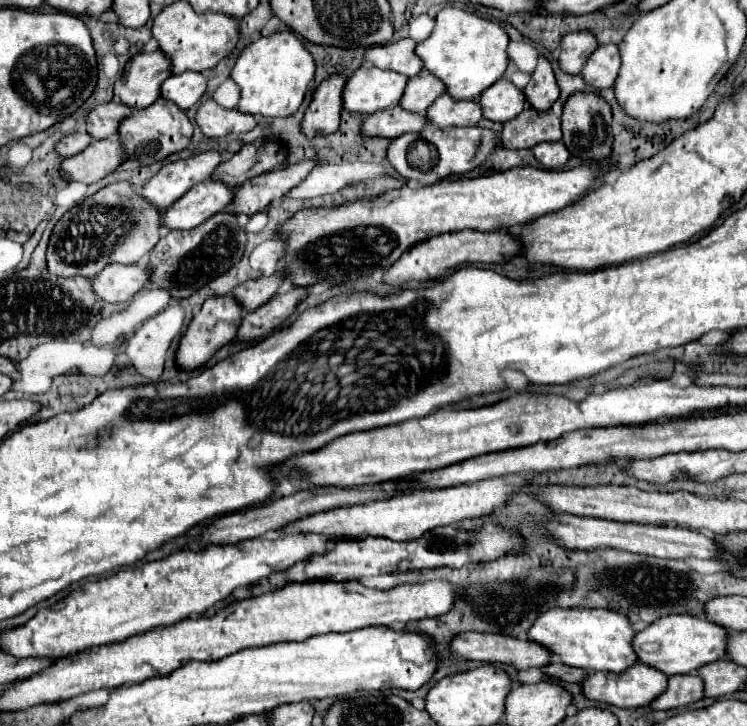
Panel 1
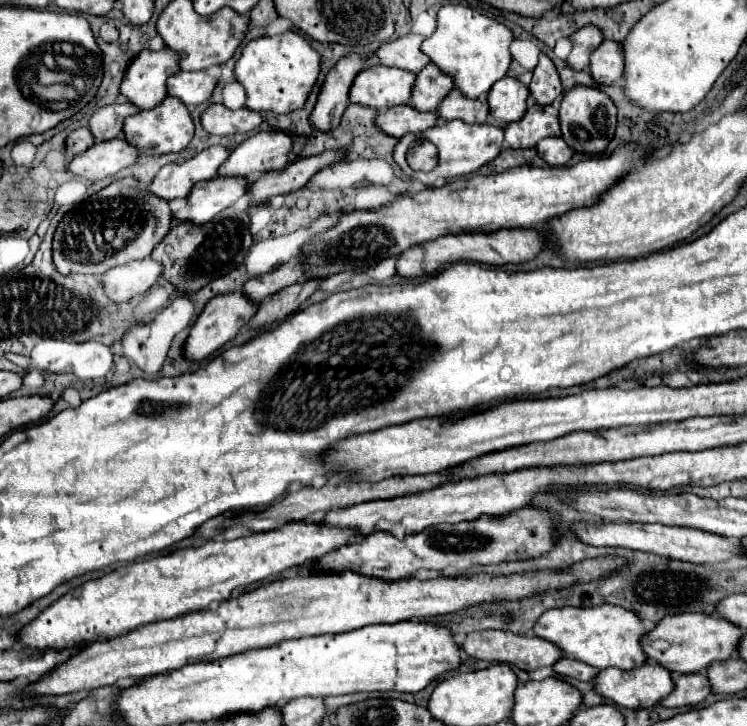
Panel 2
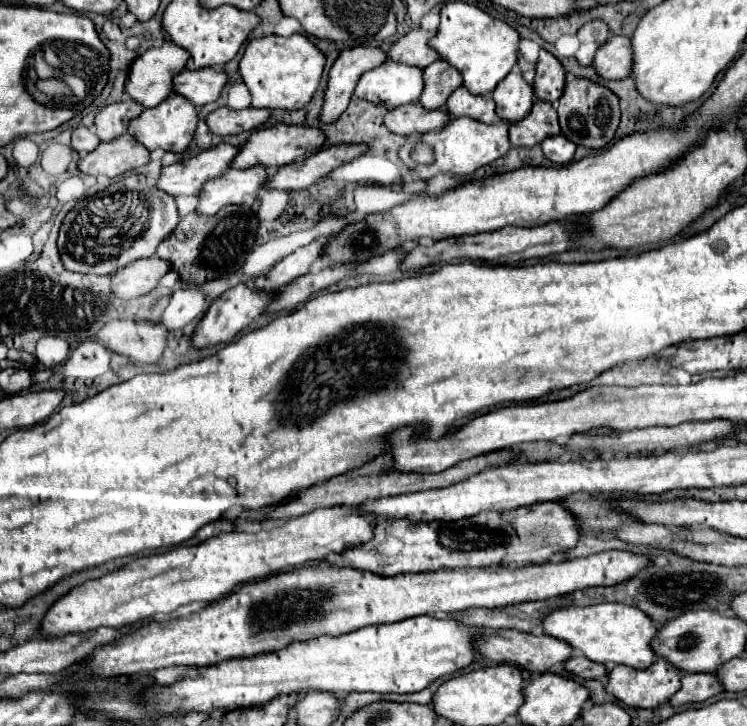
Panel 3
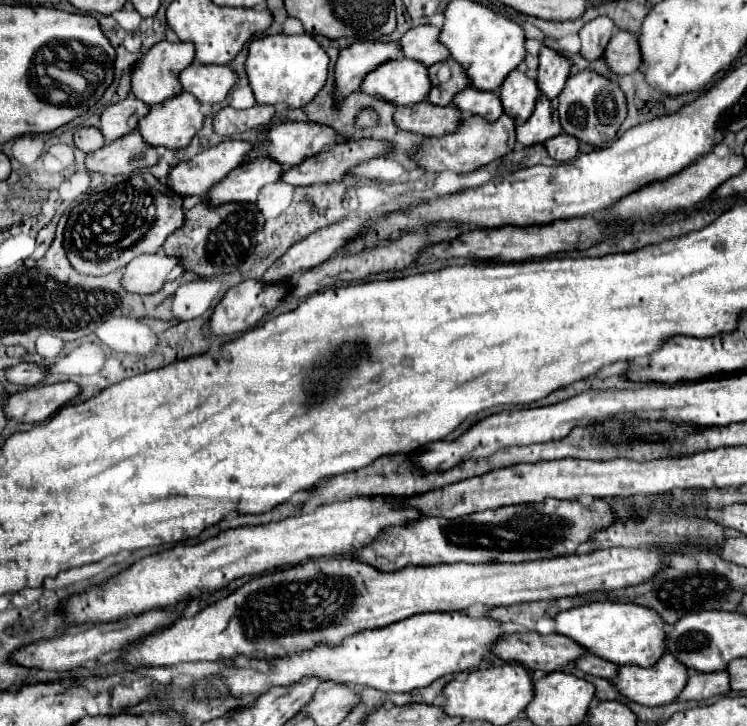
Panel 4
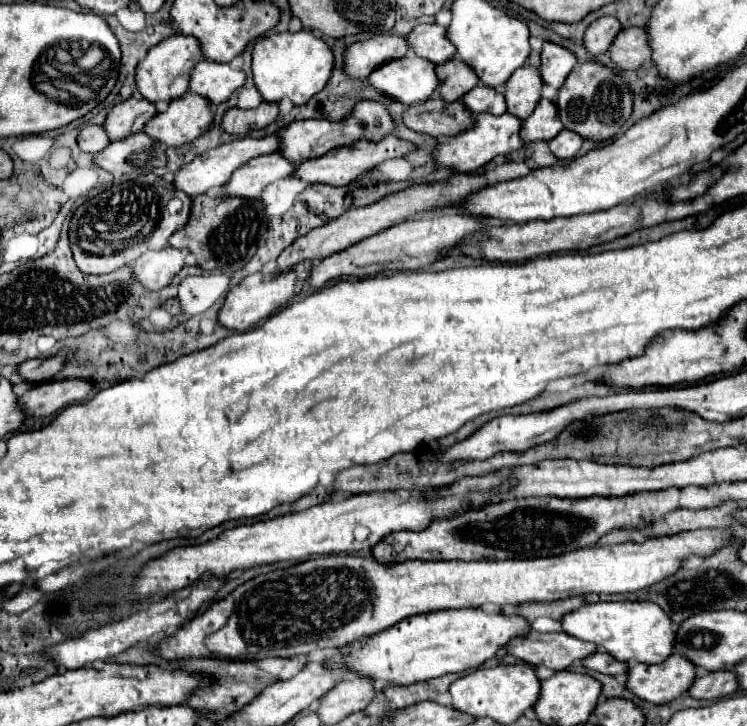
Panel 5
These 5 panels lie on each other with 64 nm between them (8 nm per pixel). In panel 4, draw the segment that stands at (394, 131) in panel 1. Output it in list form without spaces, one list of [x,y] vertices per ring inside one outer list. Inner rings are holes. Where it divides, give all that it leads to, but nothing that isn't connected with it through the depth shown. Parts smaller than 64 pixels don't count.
[[[424,100],[420,104],[398,108],[398,112],[394,114],[394,120],[402,130],[438,138],[444,134],[452,134],[460,126],[462,116],[460,112],[456,112],[456,108],[452,108],[452,104],[434,106],[432,102]],[[436,130],[442,130],[444,134]]]

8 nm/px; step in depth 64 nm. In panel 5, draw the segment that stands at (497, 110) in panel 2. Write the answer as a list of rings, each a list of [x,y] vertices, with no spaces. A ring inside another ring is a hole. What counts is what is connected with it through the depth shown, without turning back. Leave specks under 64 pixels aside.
[[[526,64],[522,68],[518,68],[508,84],[506,84],[506,104],[508,104],[508,112],[520,120],[526,120],[536,104],[540,102],[540,90],[544,86],[544,80],[540,76],[540,70]]]

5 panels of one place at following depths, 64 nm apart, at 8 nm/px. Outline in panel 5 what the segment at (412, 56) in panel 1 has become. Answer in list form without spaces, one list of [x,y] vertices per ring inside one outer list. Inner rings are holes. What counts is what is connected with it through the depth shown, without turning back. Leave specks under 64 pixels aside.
[[[420,24],[408,34],[408,42],[418,56],[432,60],[434,64],[442,64],[456,56],[456,48],[452,48],[446,30],[446,26],[438,24]]]

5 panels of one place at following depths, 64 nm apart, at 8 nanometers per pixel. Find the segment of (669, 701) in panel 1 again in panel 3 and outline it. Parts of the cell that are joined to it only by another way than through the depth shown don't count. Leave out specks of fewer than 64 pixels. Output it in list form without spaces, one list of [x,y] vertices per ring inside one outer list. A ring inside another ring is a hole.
[[[682,674],[682,688],[672,696],[672,706],[682,706],[688,702],[704,702],[716,694],[724,692],[716,674]]]

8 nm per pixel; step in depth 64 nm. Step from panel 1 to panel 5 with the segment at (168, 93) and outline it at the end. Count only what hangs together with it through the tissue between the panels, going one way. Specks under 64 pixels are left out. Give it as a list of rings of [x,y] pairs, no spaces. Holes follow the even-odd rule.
[[[202,60],[190,74],[190,92],[208,98],[212,104],[226,102],[246,82],[242,70],[234,70],[230,64],[216,64]]]

